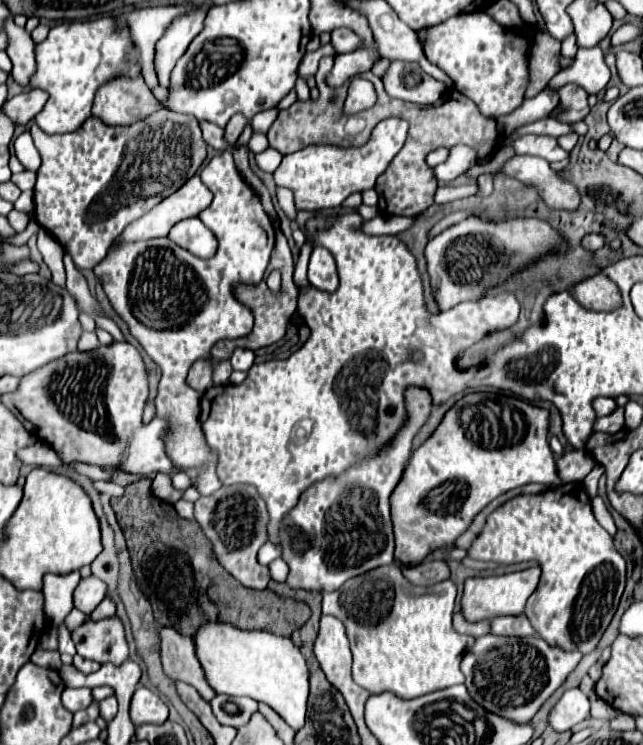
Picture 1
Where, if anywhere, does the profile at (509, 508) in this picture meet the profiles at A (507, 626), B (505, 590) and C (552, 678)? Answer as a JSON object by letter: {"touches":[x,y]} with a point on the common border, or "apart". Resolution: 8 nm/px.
{"A":{"touches":[530,623]},"B":{"touches":[536,587]},"C":{"touches":[557,646]}}

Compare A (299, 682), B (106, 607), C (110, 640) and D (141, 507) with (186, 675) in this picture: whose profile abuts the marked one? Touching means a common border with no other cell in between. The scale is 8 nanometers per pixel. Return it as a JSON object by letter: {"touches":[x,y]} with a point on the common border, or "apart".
{"A":{"touches":[201,667]},"B":"apart","C":"apart","D":{"touches":[175,629]}}

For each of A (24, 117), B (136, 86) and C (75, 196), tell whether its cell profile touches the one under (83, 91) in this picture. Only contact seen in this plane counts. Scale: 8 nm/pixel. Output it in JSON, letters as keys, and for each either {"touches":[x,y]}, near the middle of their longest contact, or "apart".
{"A":{"touches":[45,102]},"B":{"touches":[104,84]},"C":{"touches":[60,133]}}

